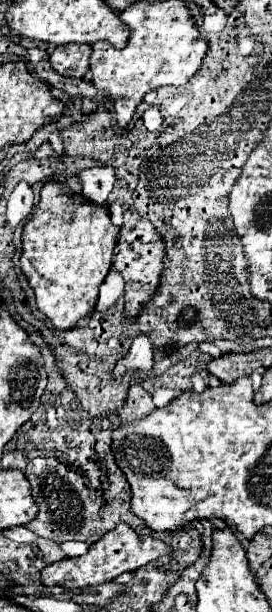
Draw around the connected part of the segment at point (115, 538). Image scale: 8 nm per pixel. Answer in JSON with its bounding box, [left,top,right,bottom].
[41,523,169,589]

